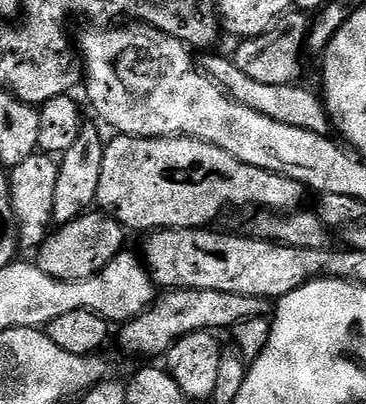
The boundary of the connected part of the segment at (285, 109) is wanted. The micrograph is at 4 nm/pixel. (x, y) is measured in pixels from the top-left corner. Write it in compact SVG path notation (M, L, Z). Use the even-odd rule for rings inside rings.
M214 54L203 55L206 57L200 60L201 71L209 76L211 80L216 81L238 104L248 106L248 110L256 110L256 114L264 114L264 118L272 118L272 122L284 122L284 126L296 126L296 130L308 130L312 134L320 134L321 136L331 135L332 121L330 113L326 110L323 97L317 91L314 93L310 88L301 88L303 85L298 82L285 84L284 86L268 86L264 82L256 82L253 78L248 78L248 74L244 74L244 70L240 70L240 66L236 66L229 55L210 55Z

